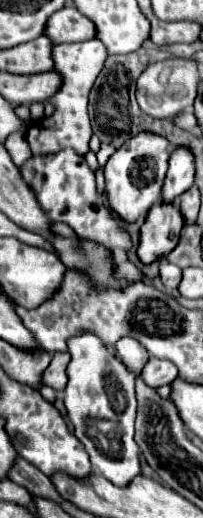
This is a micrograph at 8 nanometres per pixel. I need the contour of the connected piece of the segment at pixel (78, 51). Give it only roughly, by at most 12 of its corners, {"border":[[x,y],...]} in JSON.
{"border":[[99,39],[53,47],[55,113],[27,129],[33,155],[89,151],[87,95],[105,63]]}

